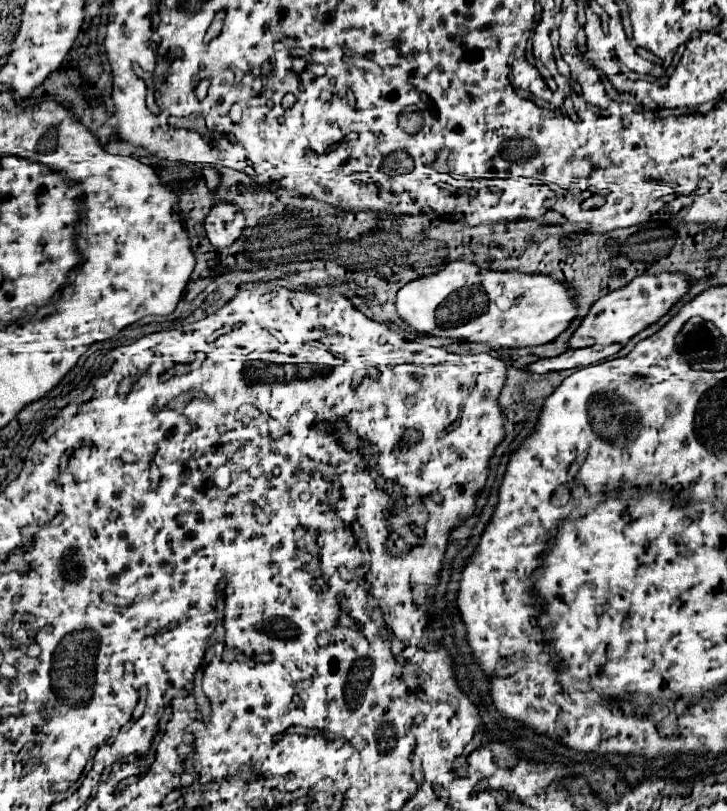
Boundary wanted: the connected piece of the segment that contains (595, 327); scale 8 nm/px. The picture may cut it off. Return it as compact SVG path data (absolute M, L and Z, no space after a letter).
M657 273L657 275L639 275L629 285L611 291L597 299L589 313L581 319L579 327L573 331L569 339L569 349L607 345L607 343L627 343L633 335L653 325L659 317L663 317L671 305L675 305L689 289L689 279L681 273Z

